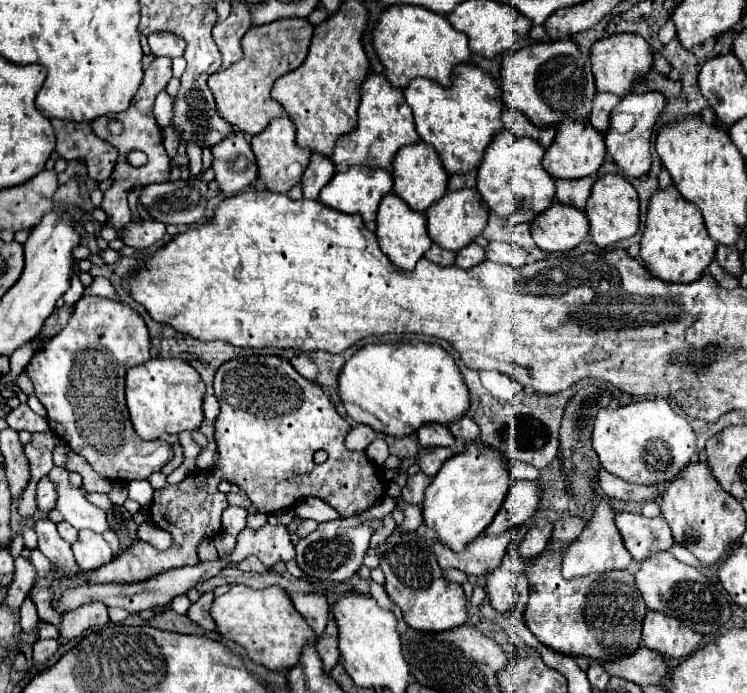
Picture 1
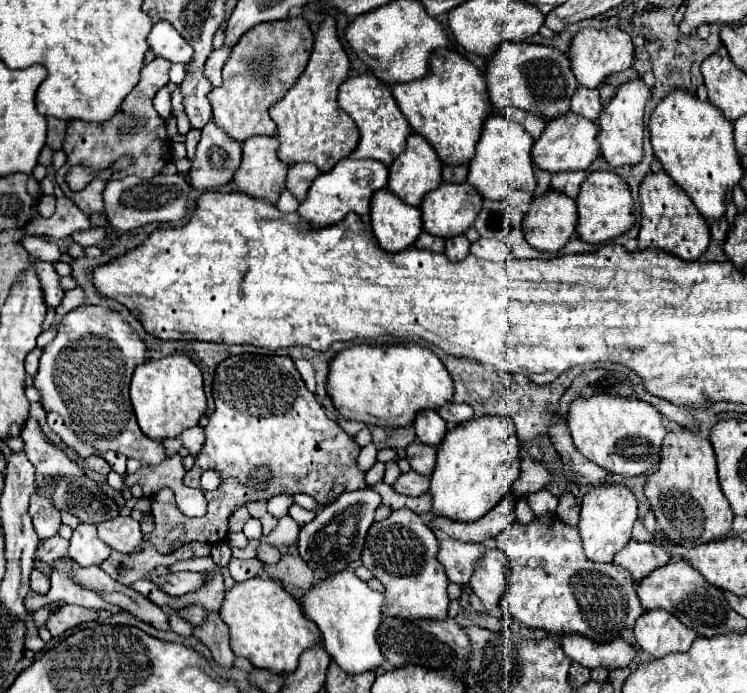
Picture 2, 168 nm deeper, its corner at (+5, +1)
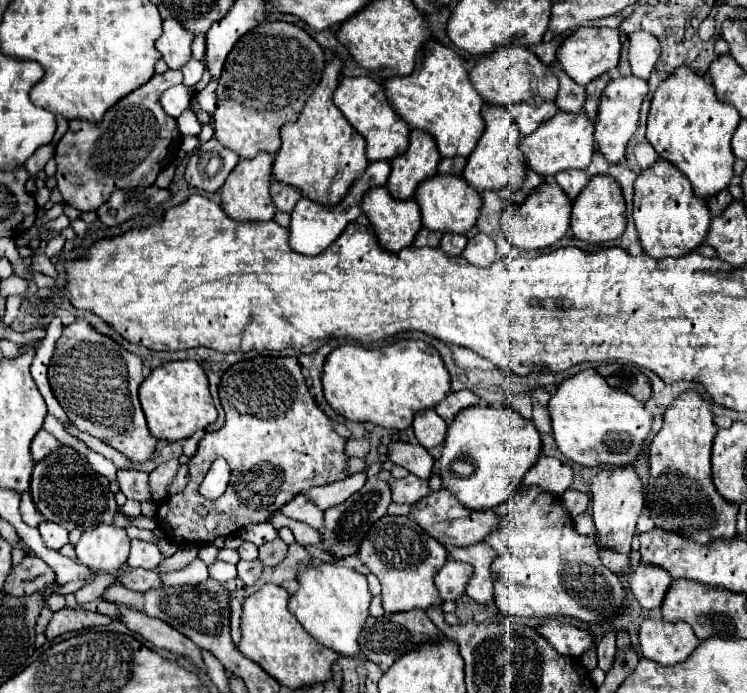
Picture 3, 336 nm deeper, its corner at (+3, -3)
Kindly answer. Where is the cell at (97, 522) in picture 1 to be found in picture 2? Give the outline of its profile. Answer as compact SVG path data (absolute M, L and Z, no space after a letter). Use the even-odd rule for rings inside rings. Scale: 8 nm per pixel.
M118 515L116 519L98 523L96 529L100 539L120 553L132 553L140 545L140 539L142 539L140 523L134 521L132 517Z

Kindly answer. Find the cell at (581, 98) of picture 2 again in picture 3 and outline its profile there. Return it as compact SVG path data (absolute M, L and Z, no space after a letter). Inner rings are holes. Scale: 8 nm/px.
M552 63L550 69L554 71L554 75L558 77L560 81L560 89L558 89L558 95L556 95L556 105L562 109L562 111L568 111L568 113L582 113L582 105L584 105L584 99L586 99L586 89L580 87L578 83L574 83L558 63Z

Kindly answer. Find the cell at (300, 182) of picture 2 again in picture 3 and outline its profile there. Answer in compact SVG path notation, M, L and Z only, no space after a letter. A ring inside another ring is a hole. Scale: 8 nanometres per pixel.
M272 181L272 185L270 185L270 197L272 197L272 201L274 201L274 205L276 205L278 211L292 213L294 205L298 203L298 199L300 199L302 195L298 193L298 189L292 189L290 185Z

